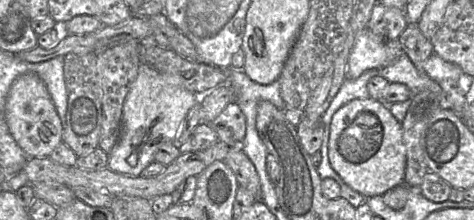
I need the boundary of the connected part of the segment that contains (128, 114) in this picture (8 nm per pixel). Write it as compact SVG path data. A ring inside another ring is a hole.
M141 63L123 103L120 137L109 154L107 167L120 174L140 176L154 161L159 145L174 140L186 114L195 104L193 92L169 83L158 71Z

